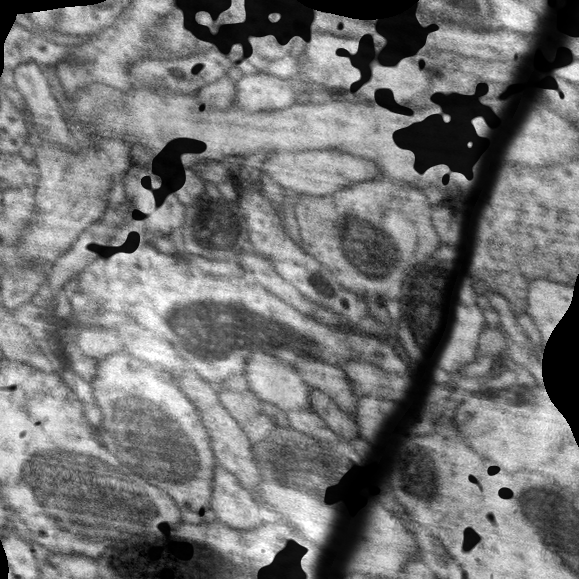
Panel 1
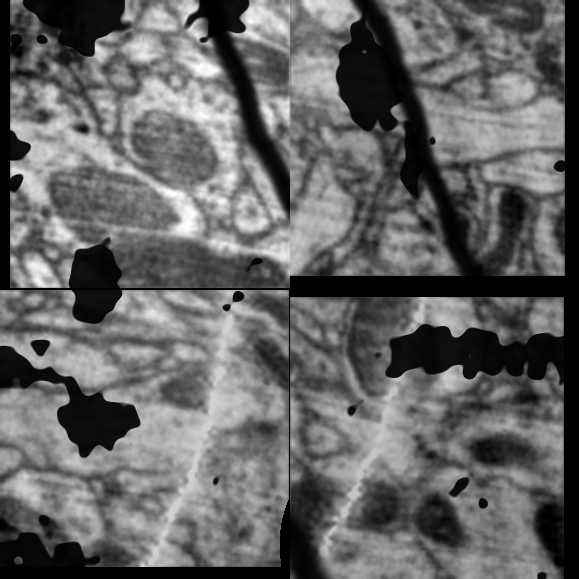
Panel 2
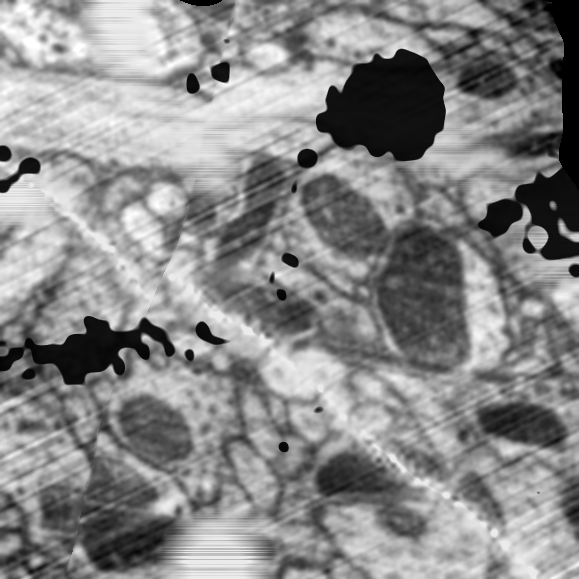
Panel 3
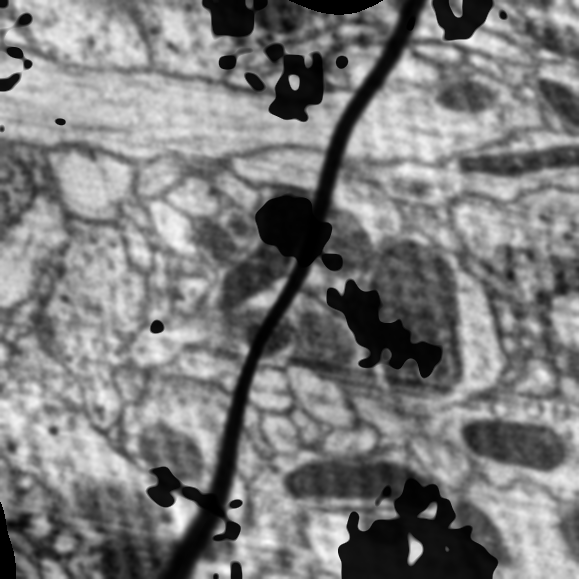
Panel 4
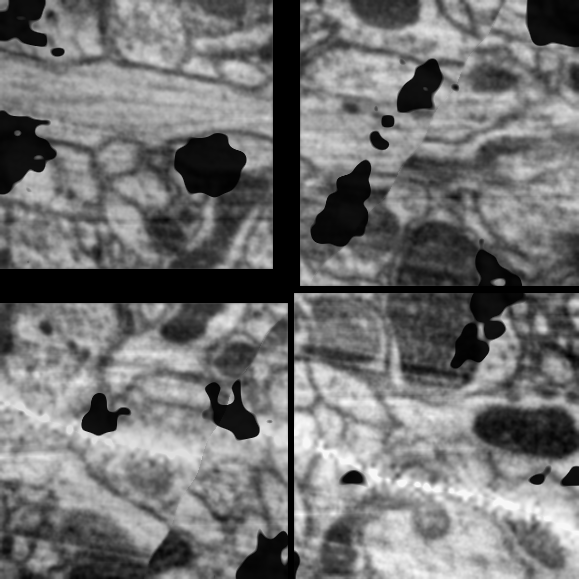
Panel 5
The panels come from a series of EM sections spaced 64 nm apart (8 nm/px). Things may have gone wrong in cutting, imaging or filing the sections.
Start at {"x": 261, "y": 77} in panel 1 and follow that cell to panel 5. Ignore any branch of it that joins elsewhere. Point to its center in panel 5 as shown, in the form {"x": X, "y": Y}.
{"x": 236, "y": 71}

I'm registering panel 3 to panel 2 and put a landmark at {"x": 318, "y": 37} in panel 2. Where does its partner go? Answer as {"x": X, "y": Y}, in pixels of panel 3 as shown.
{"x": 14, "y": 62}

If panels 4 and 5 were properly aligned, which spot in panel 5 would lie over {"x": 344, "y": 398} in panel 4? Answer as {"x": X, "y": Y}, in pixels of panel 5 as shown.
{"x": 363, "y": 387}

